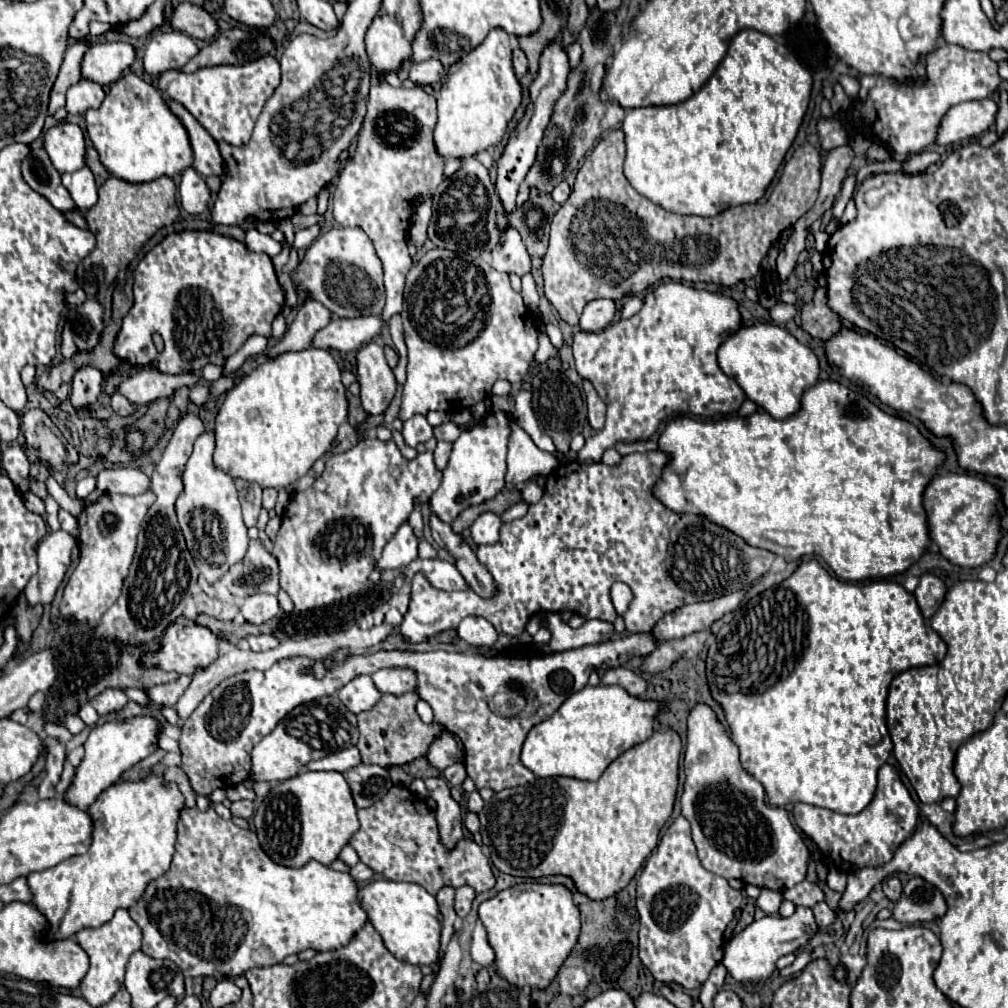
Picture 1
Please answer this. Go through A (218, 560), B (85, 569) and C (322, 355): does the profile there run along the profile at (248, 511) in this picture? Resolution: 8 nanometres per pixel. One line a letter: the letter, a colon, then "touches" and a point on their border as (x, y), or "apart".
A: touches (240, 507)
B: apart
C: touches (250, 481)

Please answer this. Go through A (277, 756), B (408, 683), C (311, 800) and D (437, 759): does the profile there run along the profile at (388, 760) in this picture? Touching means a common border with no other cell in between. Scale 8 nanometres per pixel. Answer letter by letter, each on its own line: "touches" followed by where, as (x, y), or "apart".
A: touches (358, 730)
B: touches (398, 696)
C: apart
D: touches (428, 747)

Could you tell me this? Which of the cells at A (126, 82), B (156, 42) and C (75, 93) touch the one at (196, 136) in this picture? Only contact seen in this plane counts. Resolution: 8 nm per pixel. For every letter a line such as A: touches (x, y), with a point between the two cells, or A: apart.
A: touches (184, 127)
B: apart
C: apart

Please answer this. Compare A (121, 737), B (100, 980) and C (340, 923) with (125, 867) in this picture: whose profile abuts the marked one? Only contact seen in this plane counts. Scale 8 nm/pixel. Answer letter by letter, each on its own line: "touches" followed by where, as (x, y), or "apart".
A: touches (101, 792)
B: touches (102, 924)
C: touches (170, 862)

